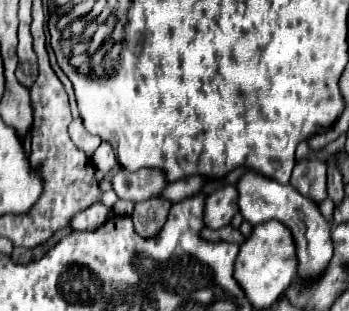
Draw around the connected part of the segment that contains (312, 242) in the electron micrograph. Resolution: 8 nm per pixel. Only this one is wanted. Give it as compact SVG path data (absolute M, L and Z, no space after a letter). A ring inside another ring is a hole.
M248 171L244 173L238 183L238 207L240 213L246 221L250 221L252 225L276 219L280 223L284 223L286 227L290 227L294 241L296 241L296 249L298 249L298 277L306 279L306 277L316 277L326 269L326 263L330 263L332 259L332 241L330 241L330 223L320 215L318 205L312 199L306 199L304 195L300 195L292 185L282 185L274 179L266 179L264 175L256 173L256 171Z

